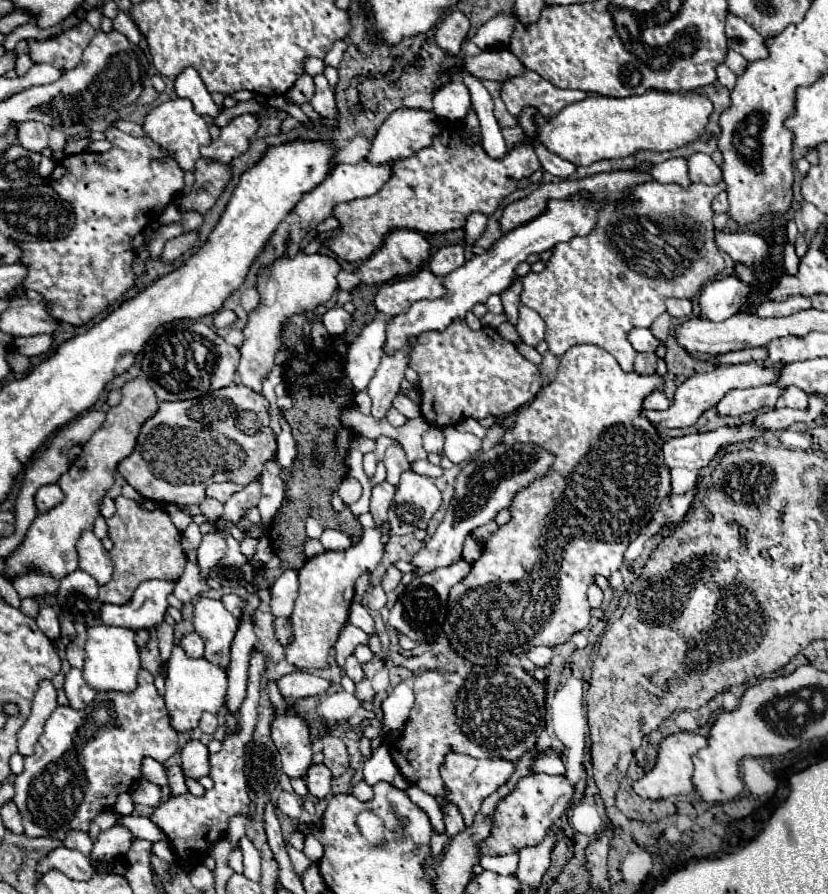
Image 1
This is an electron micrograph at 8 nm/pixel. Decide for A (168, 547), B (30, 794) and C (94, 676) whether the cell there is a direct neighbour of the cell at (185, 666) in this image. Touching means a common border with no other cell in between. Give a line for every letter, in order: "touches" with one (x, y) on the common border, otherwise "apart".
A: apart
B: touches (170, 716)
C: apart

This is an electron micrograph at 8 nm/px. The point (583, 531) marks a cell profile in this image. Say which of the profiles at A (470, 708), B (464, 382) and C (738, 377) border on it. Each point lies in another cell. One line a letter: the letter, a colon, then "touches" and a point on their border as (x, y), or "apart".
A: touches (491, 664)
B: touches (530, 401)
C: touches (649, 420)

